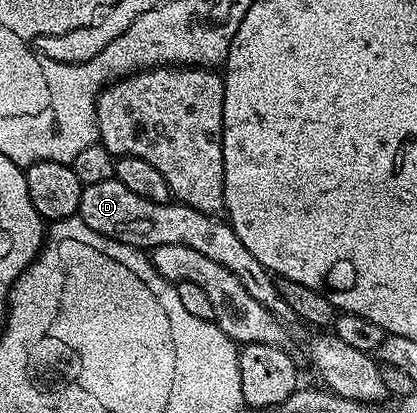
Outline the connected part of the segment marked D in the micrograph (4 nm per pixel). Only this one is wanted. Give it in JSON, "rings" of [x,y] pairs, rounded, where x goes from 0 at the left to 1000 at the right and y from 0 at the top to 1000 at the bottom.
{"rings":[[[276,431],[201,448],[187,528],[206,538],[216,557],[266,581],[309,591],[314,600],[362,605],[410,591],[456,596],[456,605],[475,605],[475,615],[494,615],[494,625],[542,644],[542,654],[559,659],[580,692],[590,692],[590,702],[600,702],[600,712],[619,722],[619,731],[628,731],[628,741],[664,760],[683,753],[681,726],[662,697],[655,661],[633,649],[628,634],[619,634],[619,625],[609,625],[609,615],[590,605],[590,596],[580,596],[580,576],[561,567],[544,530],[496,523],[451,494],[381,494],[353,484],[321,470],[321,460],[302,460],[302,450],[293,450],[293,441]]]}

